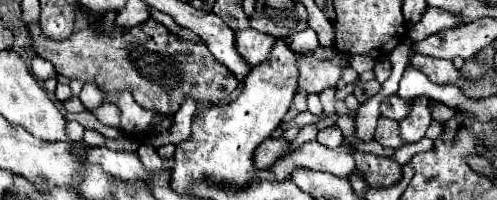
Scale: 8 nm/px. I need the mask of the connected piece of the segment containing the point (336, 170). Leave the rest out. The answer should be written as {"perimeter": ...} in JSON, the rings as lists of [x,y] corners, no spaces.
{"perimeter":[[[316,140],[302,144],[296,148],[292,154],[286,154],[286,158],[280,158],[274,162],[274,172],[276,180],[290,180],[290,174],[298,168],[310,168],[310,170],[320,170],[320,172],[330,172],[334,176],[350,176],[356,170],[354,164],[354,154],[344,150],[344,148],[326,148],[318,144]]]}

